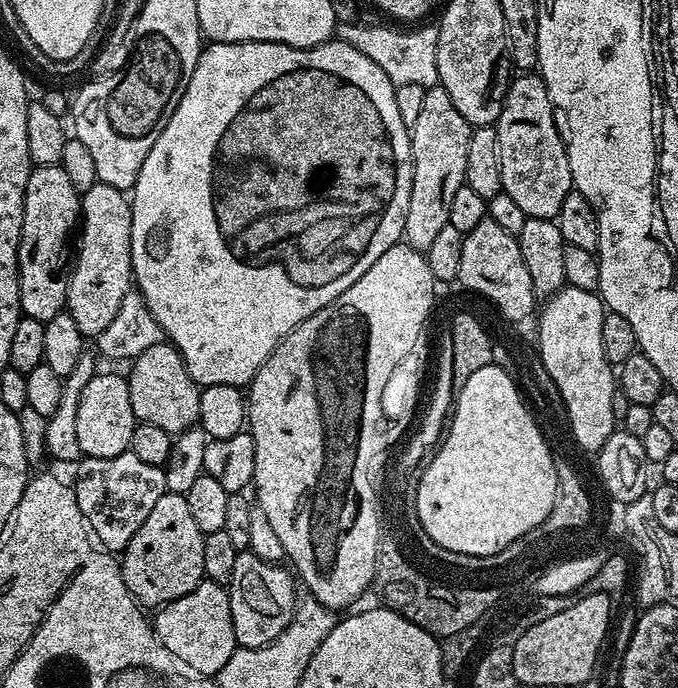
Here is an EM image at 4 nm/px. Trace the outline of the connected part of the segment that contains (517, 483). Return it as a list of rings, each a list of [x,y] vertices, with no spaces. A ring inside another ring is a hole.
[[[493,362],[483,366],[482,370],[477,370],[475,374],[470,374],[466,381],[466,386],[462,386],[454,396],[454,411],[450,416],[450,423],[446,428],[446,435],[442,443],[435,449],[434,455],[423,465],[418,479],[415,481],[414,507],[426,534],[438,546],[446,550],[461,552],[467,556],[488,556],[498,554],[510,542],[522,538],[522,534],[534,530],[543,520],[547,519],[551,513],[557,497],[557,480],[554,462],[552,461],[552,448],[544,441],[544,436],[540,433],[540,428],[536,425],[534,417],[528,413],[528,408],[524,405],[524,400],[520,397],[517,381],[510,379],[507,374],[507,367],[498,366],[499,363]]]

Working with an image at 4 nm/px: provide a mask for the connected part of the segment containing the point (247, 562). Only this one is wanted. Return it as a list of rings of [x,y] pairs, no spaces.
[[[244,550],[237,555],[232,581],[226,587],[230,614],[234,618],[234,638],[239,647],[263,648],[274,642],[274,638],[278,638],[278,634],[282,634],[282,630],[286,630],[292,621],[292,610],[298,599],[298,584],[287,567],[271,564]]]

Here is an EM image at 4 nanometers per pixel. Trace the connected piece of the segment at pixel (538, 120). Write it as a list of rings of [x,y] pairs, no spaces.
[[[520,74],[517,80],[515,77],[509,83],[502,114],[494,127],[498,134],[502,190],[510,194],[528,216],[555,220],[566,194],[573,191],[572,175],[566,140],[544,79],[539,74]]]

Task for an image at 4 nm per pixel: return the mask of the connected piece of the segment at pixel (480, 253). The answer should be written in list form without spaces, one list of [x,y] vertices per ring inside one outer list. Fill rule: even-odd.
[[[487,218],[478,222],[474,230],[464,233],[462,262],[458,262],[458,284],[476,292],[477,297],[492,296],[510,317],[524,316],[525,312],[535,313],[538,308],[530,273],[526,271],[526,262],[522,262],[519,239],[506,234],[498,222]]]

